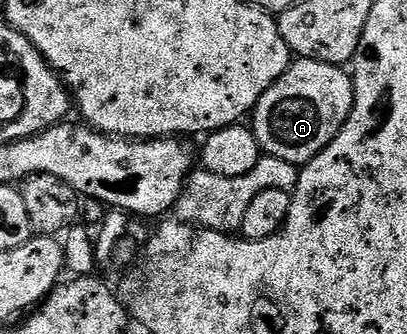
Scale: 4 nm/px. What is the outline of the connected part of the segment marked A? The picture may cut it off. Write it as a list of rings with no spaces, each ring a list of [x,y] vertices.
[[[291,60],[288,68],[260,95],[253,107],[252,128],[263,154],[303,166],[314,158],[348,119],[354,102],[354,83],[345,68],[329,61]]]

